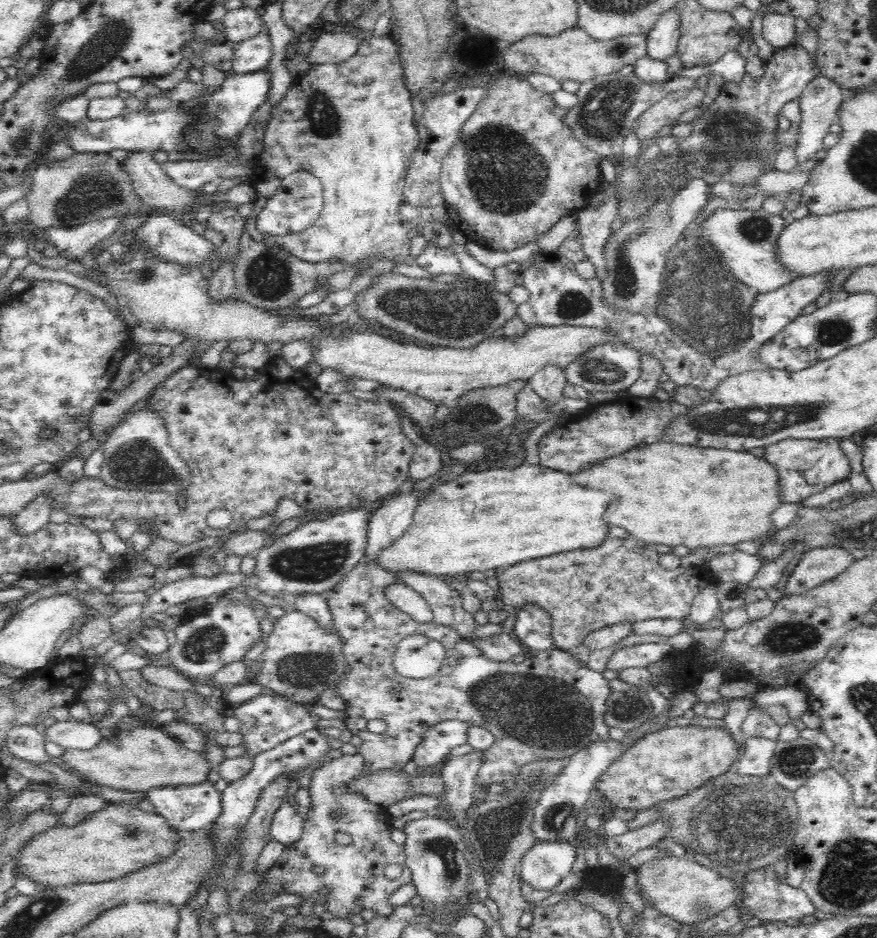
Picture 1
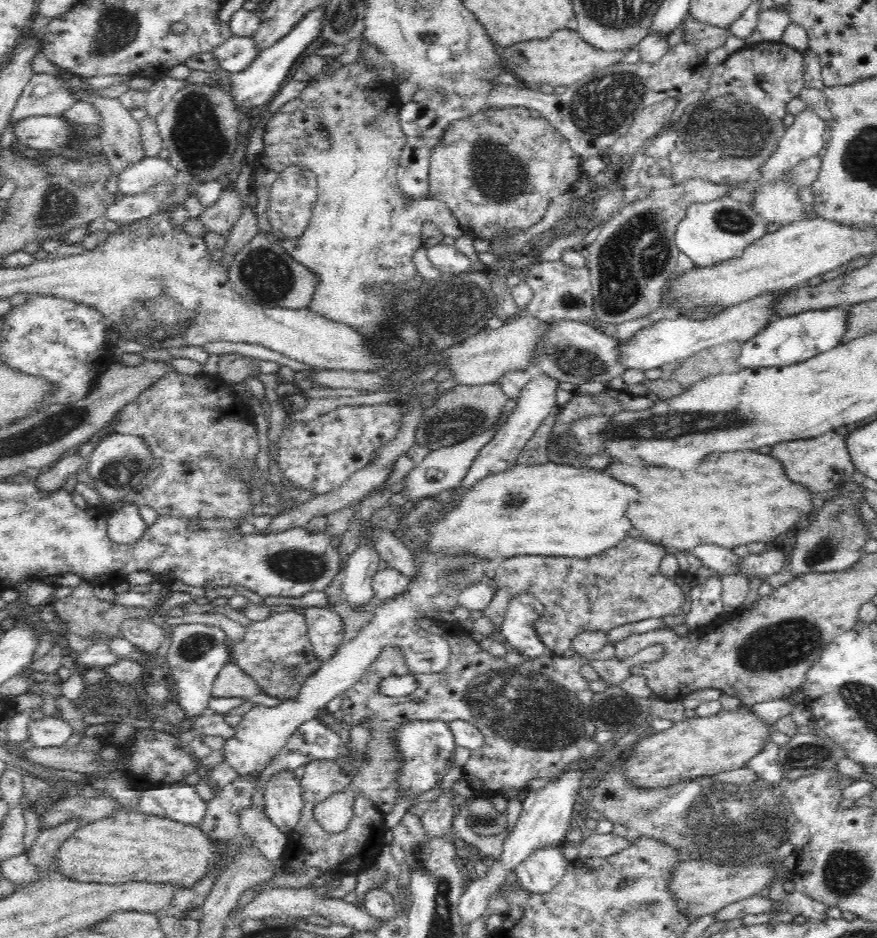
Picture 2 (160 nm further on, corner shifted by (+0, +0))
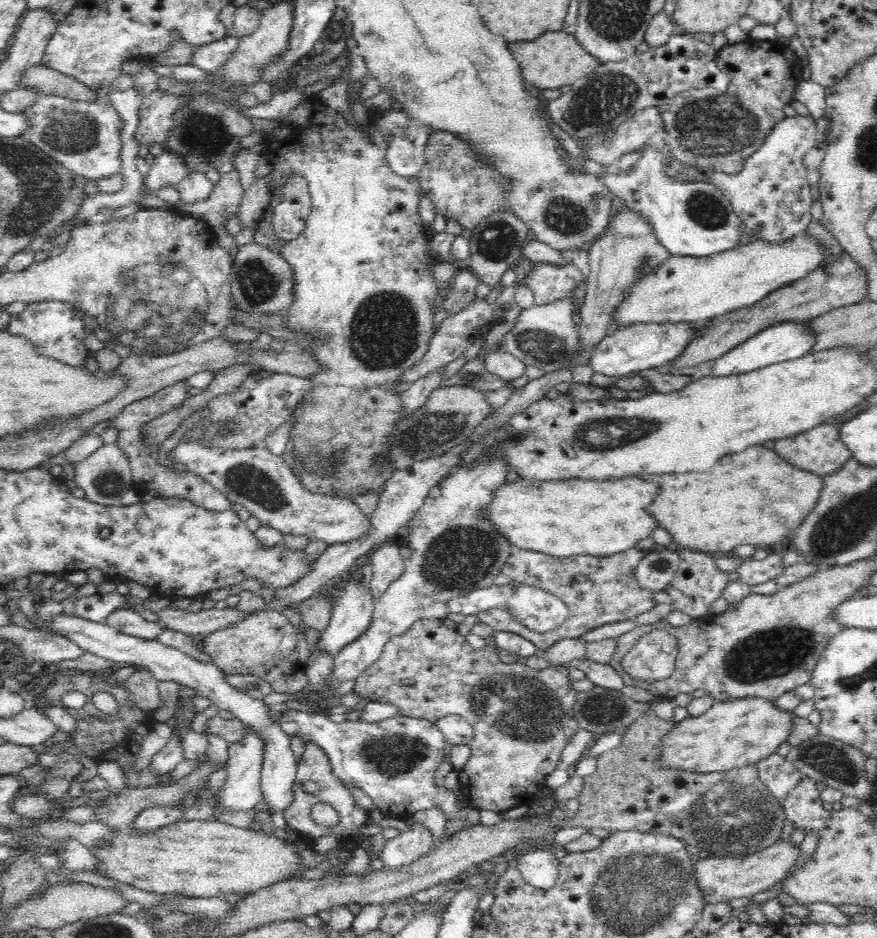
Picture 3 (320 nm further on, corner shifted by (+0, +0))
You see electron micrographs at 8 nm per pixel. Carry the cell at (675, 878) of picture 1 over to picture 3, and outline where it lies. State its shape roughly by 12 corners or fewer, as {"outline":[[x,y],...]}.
{"outline":[[800,847],[695,860],[705,903],[750,899],[787,879]]}

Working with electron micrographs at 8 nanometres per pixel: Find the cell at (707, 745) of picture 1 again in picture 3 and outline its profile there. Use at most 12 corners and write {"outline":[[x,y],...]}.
{"outline":[[718,701],[663,739],[664,769],[752,766],[788,741],[793,712]]}

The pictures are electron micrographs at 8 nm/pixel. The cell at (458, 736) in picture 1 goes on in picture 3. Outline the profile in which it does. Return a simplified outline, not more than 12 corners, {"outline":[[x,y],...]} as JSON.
{"outline":[[279,707],[292,739],[323,748],[333,774],[389,820],[438,808],[446,737],[424,718],[331,722]]}

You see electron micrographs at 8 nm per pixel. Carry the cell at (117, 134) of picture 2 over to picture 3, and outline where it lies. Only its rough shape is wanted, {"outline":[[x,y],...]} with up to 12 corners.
{"outline":[[42,63],[19,86],[46,95],[98,101],[94,89]]}

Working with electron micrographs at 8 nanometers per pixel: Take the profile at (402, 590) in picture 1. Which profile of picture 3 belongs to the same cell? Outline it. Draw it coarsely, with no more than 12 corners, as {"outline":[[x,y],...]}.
{"outline":[[386,540],[369,553],[369,584],[377,599],[405,564],[400,547]]}

